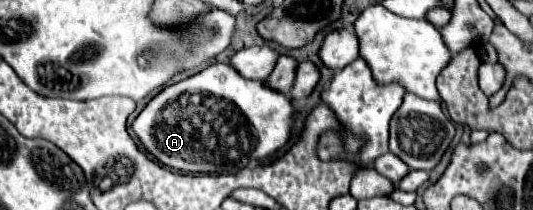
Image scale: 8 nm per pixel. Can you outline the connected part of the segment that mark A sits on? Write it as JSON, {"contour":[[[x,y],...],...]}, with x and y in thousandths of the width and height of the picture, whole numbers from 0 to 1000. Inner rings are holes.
{"contour":[[[390,310],[375,348],[308,414],[263,548],[248,576],[248,624],[296,776],[338,824],[443,824],[473,757],[499,757],[522,719],[544,643],[552,510],[522,433],[507,433],[492,386],[469,386],[447,357],[432,310]]]}

